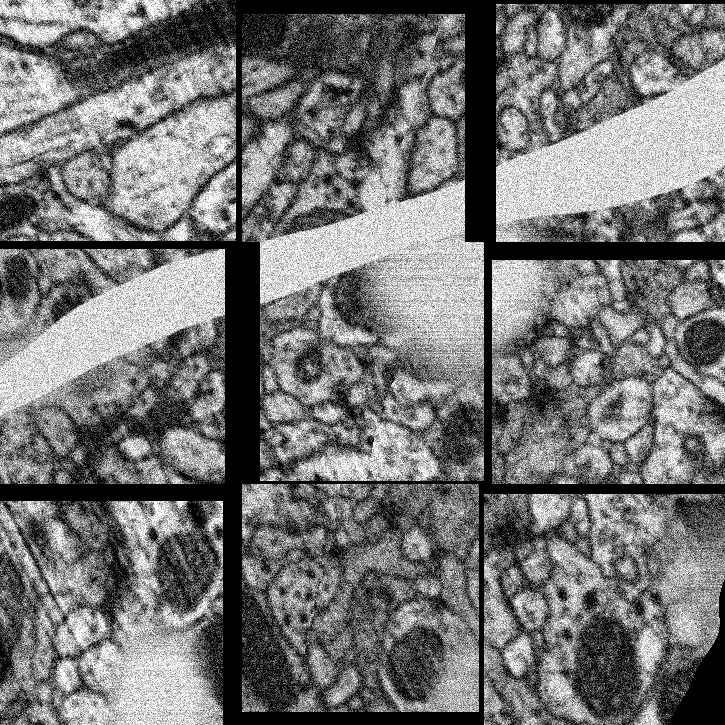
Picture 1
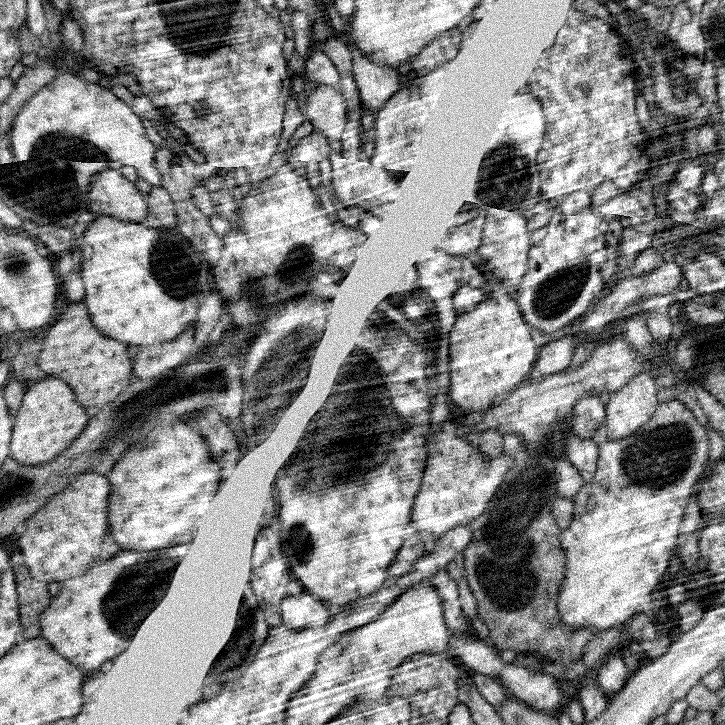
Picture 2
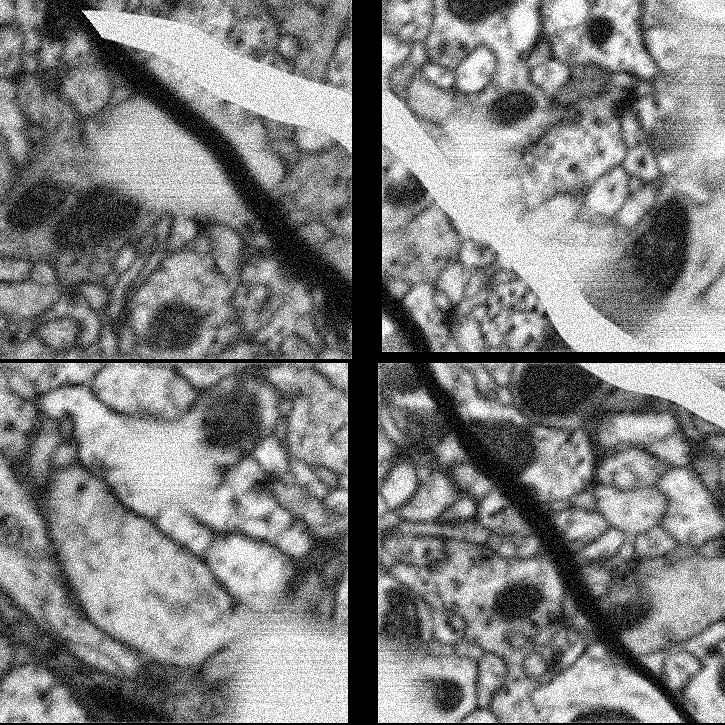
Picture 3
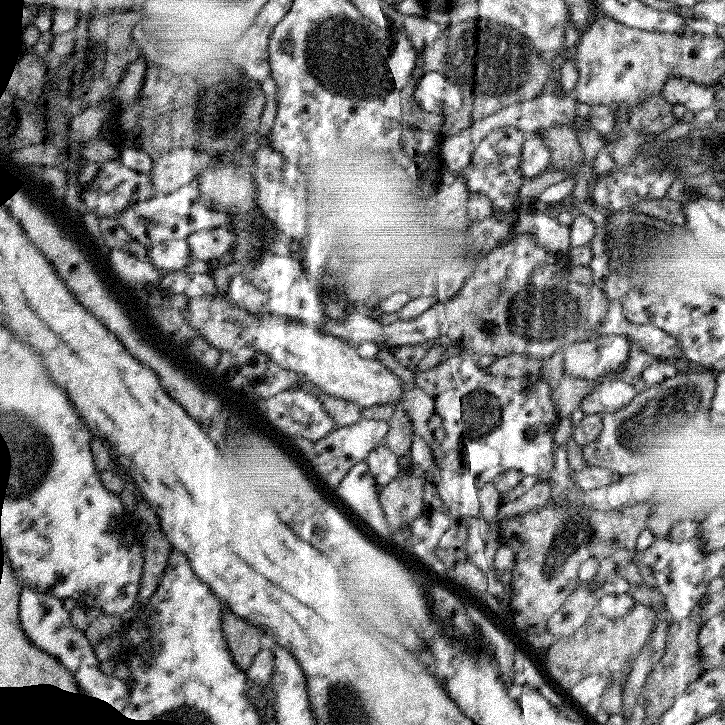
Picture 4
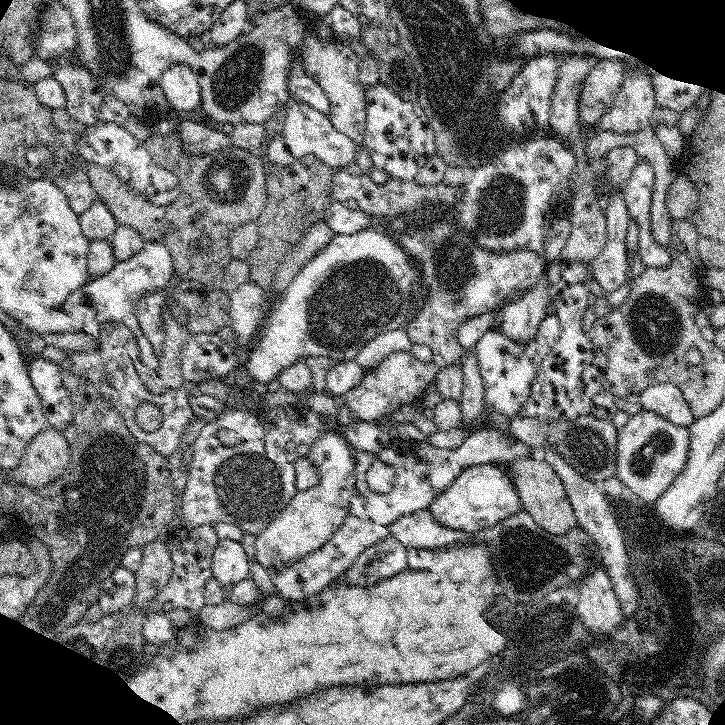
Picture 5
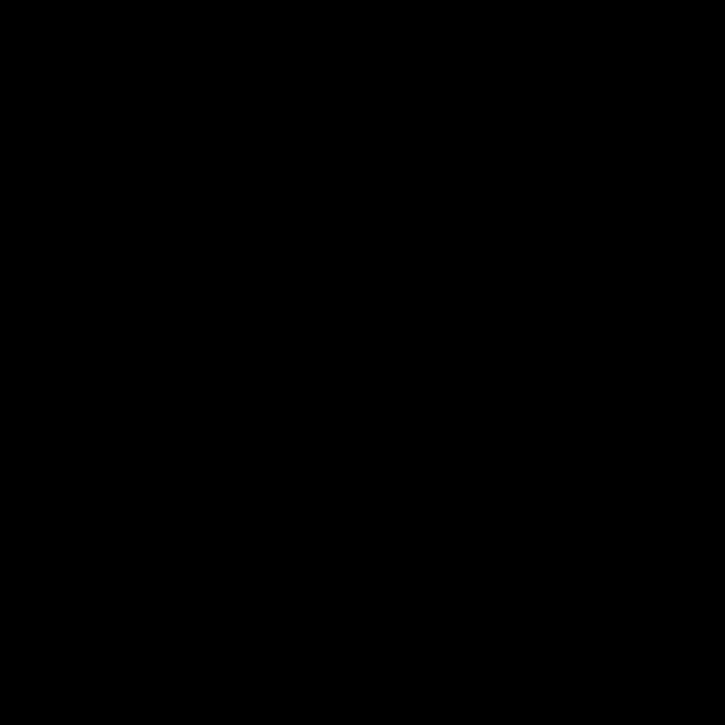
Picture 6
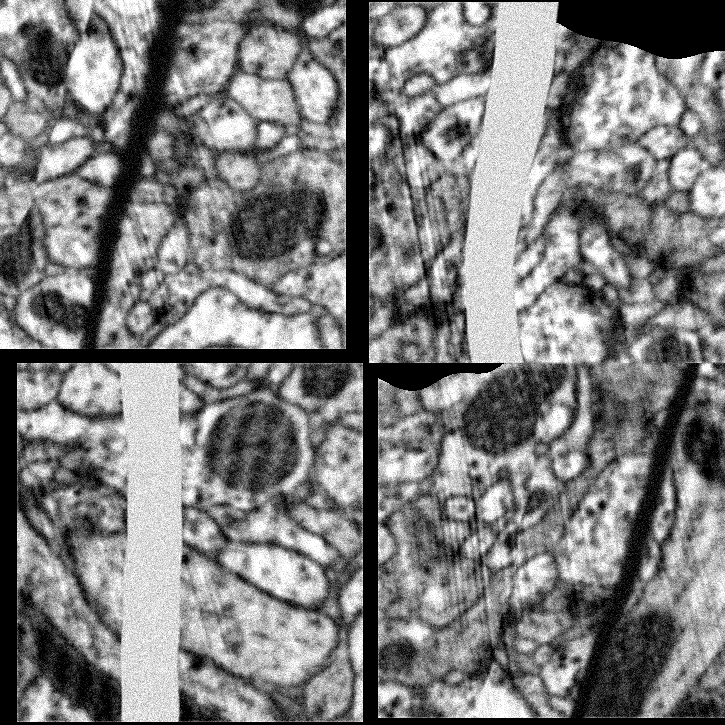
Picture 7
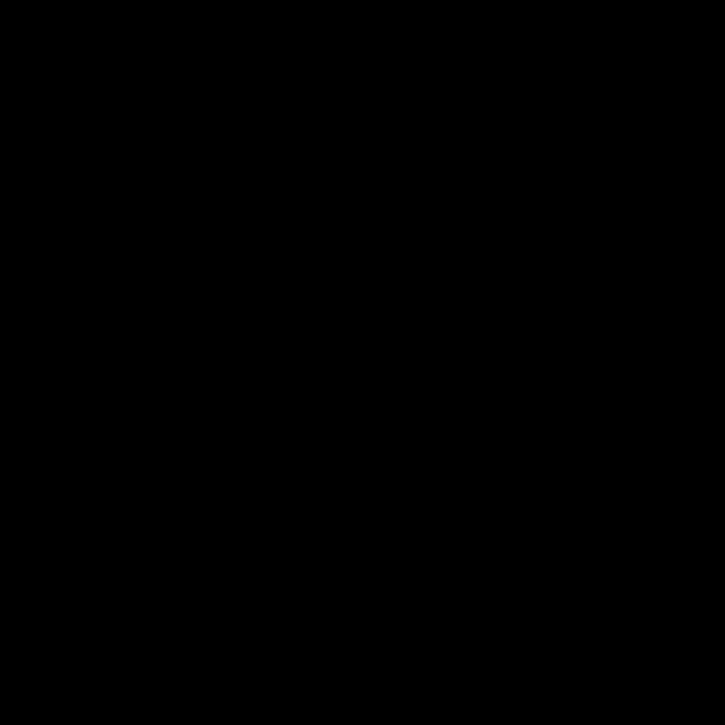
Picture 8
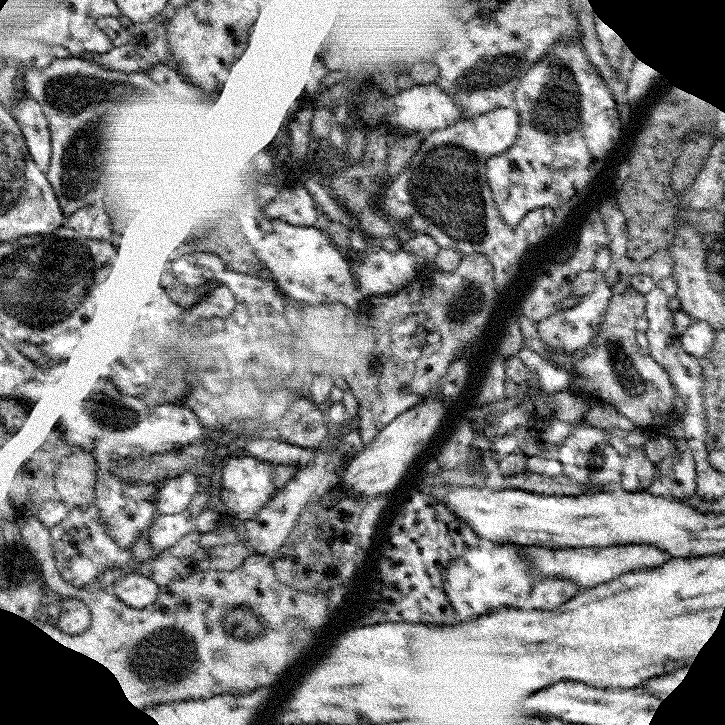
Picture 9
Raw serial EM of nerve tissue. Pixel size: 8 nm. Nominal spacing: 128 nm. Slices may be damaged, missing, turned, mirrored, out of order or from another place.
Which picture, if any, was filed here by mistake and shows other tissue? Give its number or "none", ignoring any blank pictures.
2

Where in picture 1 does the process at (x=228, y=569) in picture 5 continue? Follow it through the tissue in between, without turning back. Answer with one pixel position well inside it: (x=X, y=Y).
(x=450, y=93)

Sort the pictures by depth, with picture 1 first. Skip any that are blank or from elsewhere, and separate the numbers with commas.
1, 7, 3, 5, 4, 9

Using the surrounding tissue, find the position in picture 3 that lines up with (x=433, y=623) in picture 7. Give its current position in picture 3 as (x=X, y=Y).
(x=386, y=232)

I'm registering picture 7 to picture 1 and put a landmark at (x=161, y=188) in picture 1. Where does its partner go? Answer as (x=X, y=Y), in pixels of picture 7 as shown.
(x=303, y=630)

